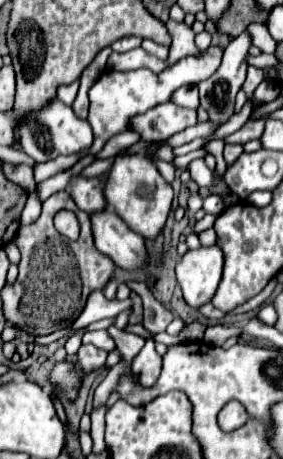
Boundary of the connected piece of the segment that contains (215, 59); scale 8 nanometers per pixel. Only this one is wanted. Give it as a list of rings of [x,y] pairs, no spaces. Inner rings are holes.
[[[209,47],[205,51],[201,51],[199,55],[189,55],[189,57],[183,57],[179,59],[177,63],[169,65],[165,71],[161,73],[151,73],[149,69],[135,69],[135,71],[105,71],[97,81],[95,85],[91,87],[91,107],[89,107],[89,123],[93,127],[93,135],[95,135],[95,143],[91,149],[82,151],[69,156],[59,156],[56,159],[47,161],[45,163],[37,163],[33,165],[33,177],[35,177],[35,183],[39,181],[45,181],[49,179],[51,175],[57,175],[61,171],[66,171],[71,168],[79,159],[91,153],[99,153],[105,143],[123,133],[125,131],[125,125],[131,117],[135,115],[141,115],[145,111],[149,111],[153,105],[161,103],[161,101],[167,101],[169,95],[183,87],[183,85],[197,85],[201,81],[205,81],[207,77],[211,77],[219,65],[221,65],[221,59],[223,59],[223,53],[225,49],[223,47]]]

